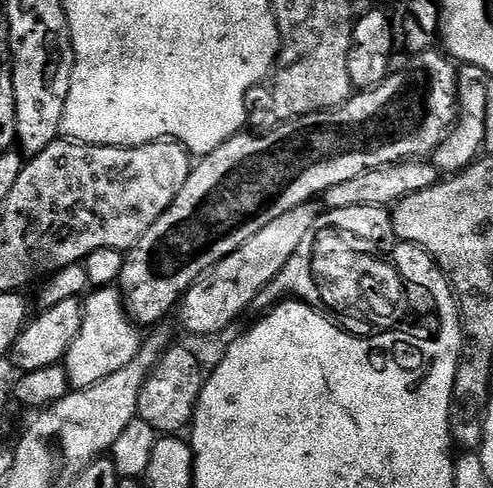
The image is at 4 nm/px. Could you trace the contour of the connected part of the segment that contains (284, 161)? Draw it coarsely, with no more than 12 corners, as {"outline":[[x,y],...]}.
{"outline":[[425,51],[345,104],[237,133],[126,251],[158,327],[249,236],[333,184],[434,155],[460,67]]}

